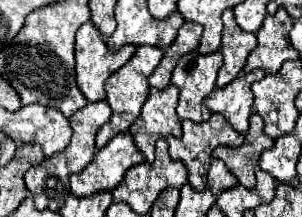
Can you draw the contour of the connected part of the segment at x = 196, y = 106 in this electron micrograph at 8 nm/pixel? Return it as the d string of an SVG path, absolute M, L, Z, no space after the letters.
M189 52L185 54L173 70L171 84L181 90L177 114L181 120L189 118L193 122L205 122L211 118L211 112L203 106L203 98L215 90L217 70L223 64L221 52L213 54L199 54Z

